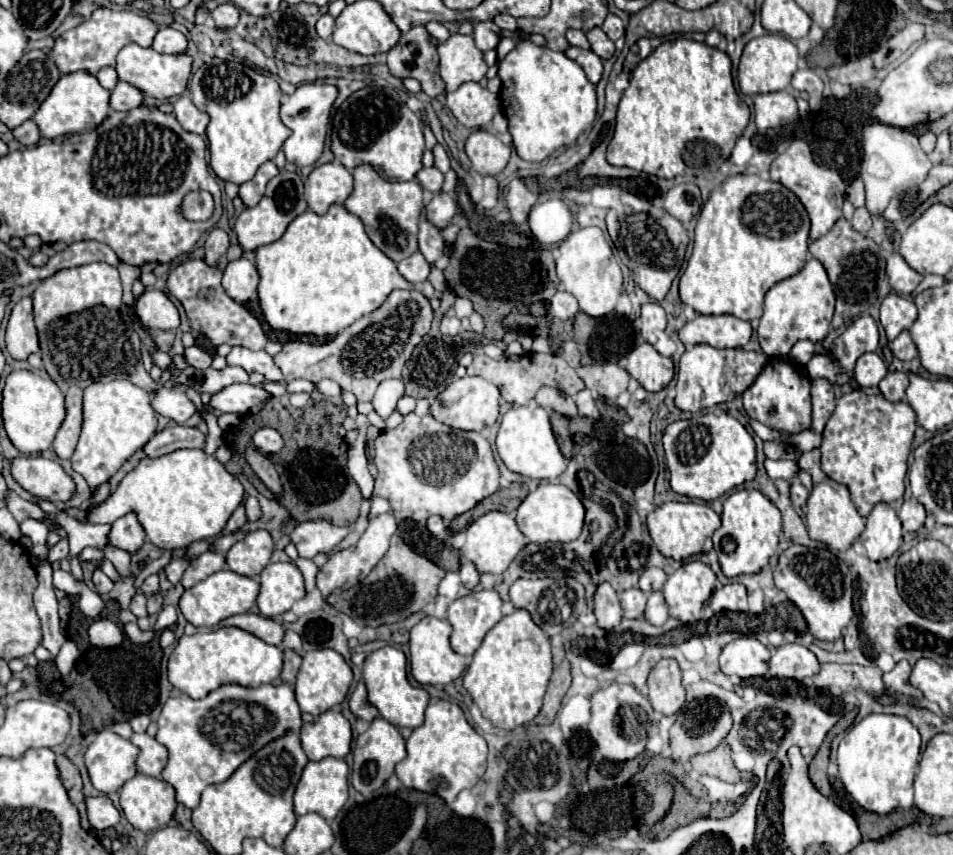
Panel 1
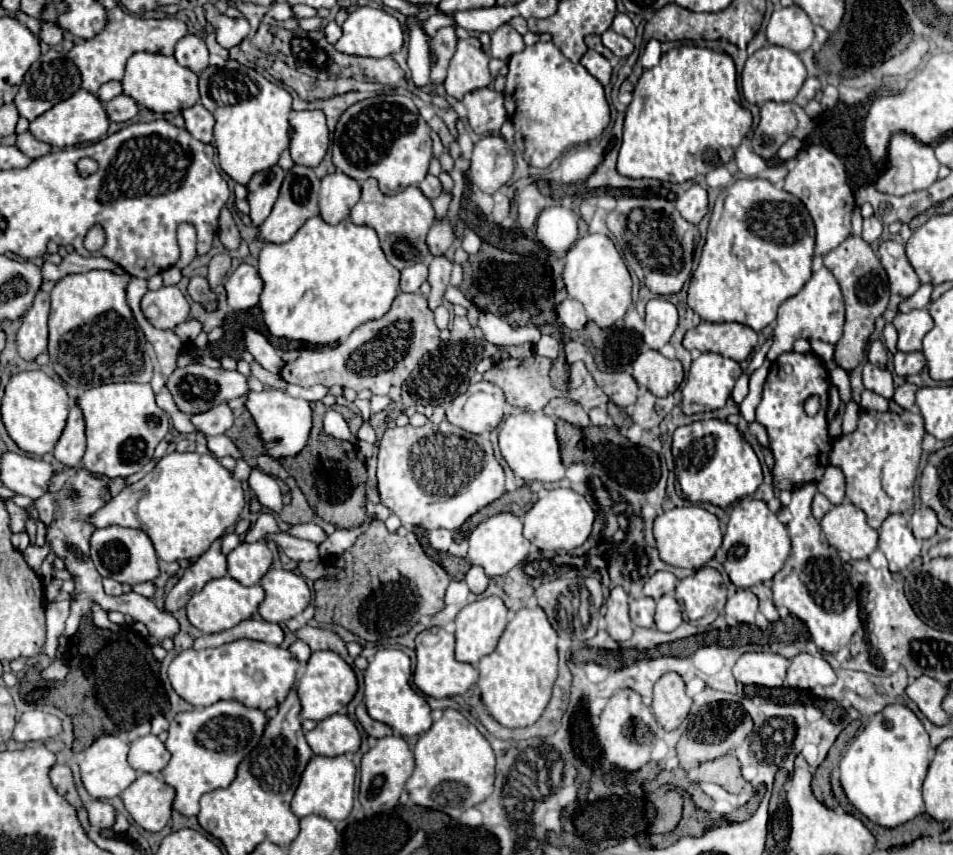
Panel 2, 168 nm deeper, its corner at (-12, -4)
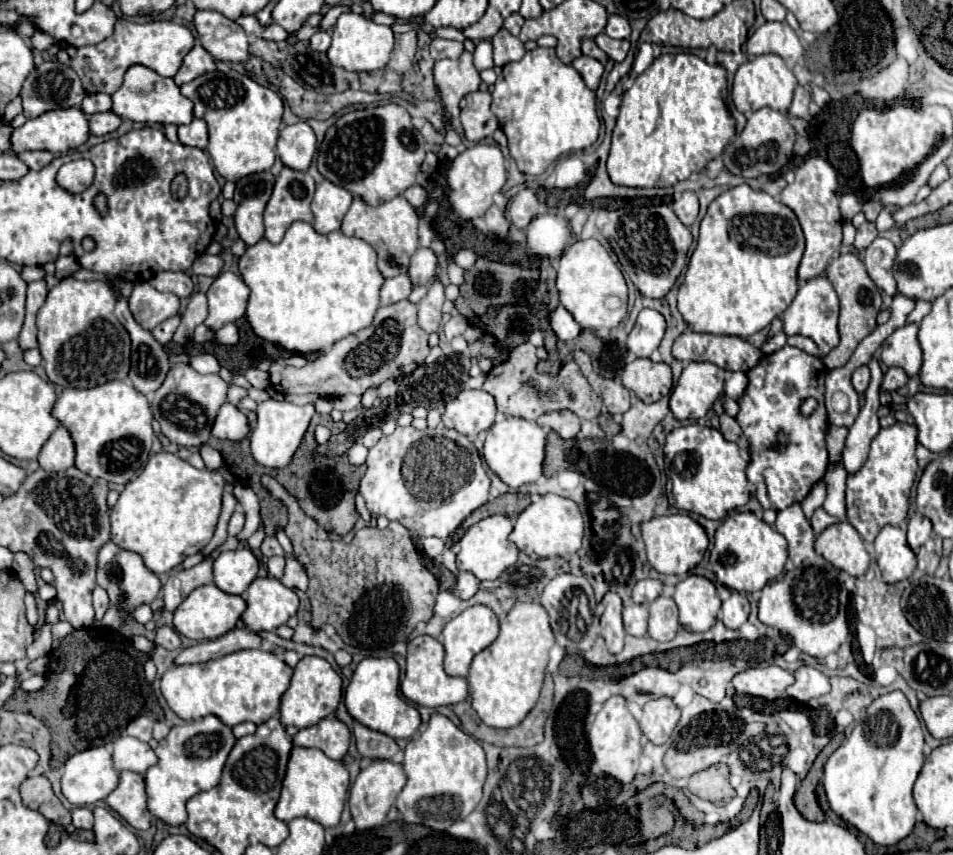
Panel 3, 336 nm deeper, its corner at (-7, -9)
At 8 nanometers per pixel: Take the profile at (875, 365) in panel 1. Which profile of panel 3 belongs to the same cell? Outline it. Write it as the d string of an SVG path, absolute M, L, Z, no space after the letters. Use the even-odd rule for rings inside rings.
M859 366L851 376L851 384L857 392L865 392L869 386L869 380L871 380L871 374L869 374L867 366Z

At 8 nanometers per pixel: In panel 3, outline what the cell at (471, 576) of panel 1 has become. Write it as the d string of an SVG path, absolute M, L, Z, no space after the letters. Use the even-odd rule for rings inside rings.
M459 572L457 574L455 594L461 600L469 600L477 590L479 590L479 580L475 580L475 576L471 576L471 572Z

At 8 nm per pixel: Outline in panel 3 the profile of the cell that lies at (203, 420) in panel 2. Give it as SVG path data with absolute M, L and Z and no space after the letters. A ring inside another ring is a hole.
M225 402L221 406L217 418L215 418L215 424L213 424L211 434L217 436L217 438L223 438L223 440L241 442L249 434L247 416L237 406Z

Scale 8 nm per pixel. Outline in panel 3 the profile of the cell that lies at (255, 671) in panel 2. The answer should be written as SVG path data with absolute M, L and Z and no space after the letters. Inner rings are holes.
M239 650L203 664L171 666L161 678L161 692L181 720L197 720L213 714L227 726L247 720L259 726L279 712L279 702L291 676L293 668L277 656L263 650Z

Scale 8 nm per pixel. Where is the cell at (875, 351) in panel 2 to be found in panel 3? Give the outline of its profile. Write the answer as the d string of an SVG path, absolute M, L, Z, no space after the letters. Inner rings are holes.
M875 358L870 360L868 367L871 368L871 384L864 393L865 406L861 408L855 424L849 428L849 436L843 448L843 468L847 474L855 474L865 464L869 444L881 428L877 408L879 408L879 384L883 380L883 372Z

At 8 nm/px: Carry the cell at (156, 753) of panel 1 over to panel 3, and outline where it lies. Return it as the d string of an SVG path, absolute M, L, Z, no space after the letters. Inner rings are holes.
M127 727L125 728L125 732L113 742L113 766L115 766L119 772L131 770L131 772L137 772L137 774L145 774L145 770L147 770L151 764L155 764L155 760L157 760L157 756L155 756L155 752L151 750L151 746L149 746L147 742L141 742L141 740L129 736L129 734L127 734Z

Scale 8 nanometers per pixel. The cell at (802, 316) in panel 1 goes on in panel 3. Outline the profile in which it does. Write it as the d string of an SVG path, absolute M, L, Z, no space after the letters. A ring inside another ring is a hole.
M817 276L815 280L807 280L807 284L799 286L795 300L783 312L783 326L785 326L783 330L787 336L801 334L801 336L811 338L817 344L821 358L825 358L839 344L837 318L839 318L839 298L837 298L831 282L825 276Z

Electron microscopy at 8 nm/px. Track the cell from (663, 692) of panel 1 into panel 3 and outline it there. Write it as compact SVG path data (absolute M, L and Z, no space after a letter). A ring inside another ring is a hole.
M657 698L643 706L643 718L639 722L641 732L653 744L665 744L677 726L681 710L671 698Z

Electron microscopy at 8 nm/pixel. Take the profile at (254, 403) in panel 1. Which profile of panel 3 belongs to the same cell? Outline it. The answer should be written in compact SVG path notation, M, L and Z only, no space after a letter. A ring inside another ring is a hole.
M265 400L257 408L257 428L251 432L251 454L253 458L267 468L283 468L291 462L295 450L301 444L301 438L315 414L313 404L295 406L285 400Z

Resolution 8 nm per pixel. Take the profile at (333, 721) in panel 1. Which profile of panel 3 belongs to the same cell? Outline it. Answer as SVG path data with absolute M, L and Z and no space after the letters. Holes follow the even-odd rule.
M335 716L323 718L317 724L299 730L293 736L295 746L319 748L323 754L327 754L333 760L341 760L347 754L349 742L351 742L349 728Z

